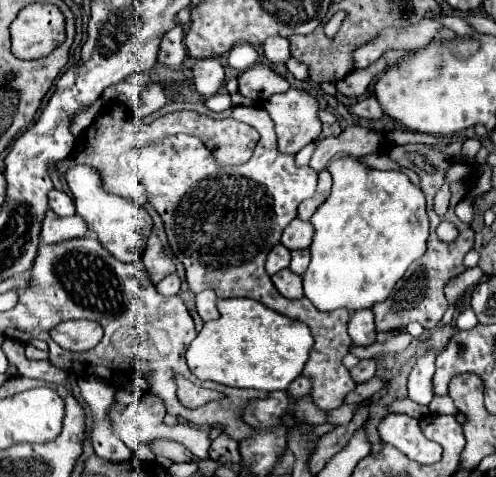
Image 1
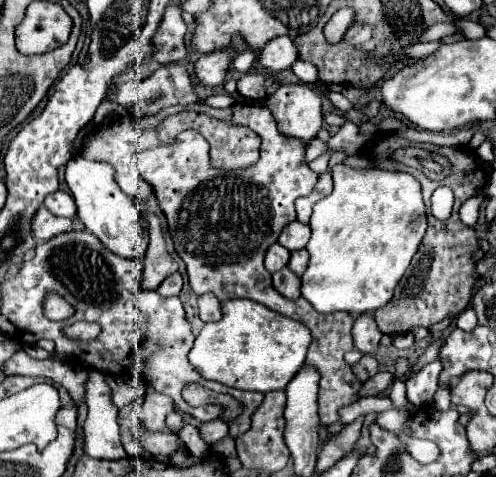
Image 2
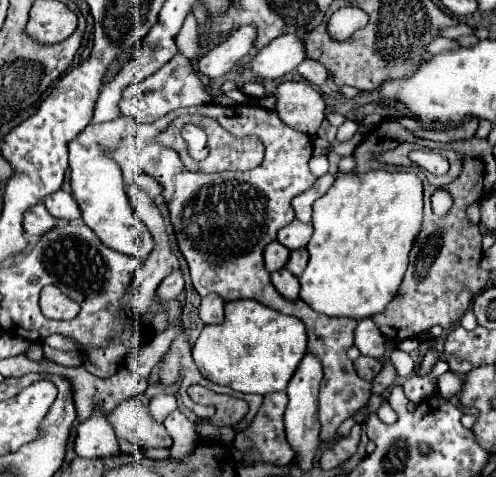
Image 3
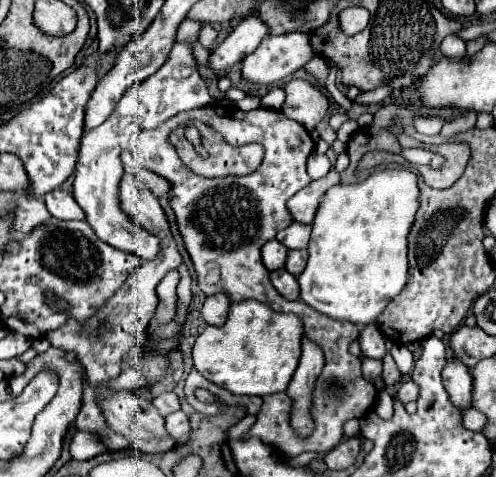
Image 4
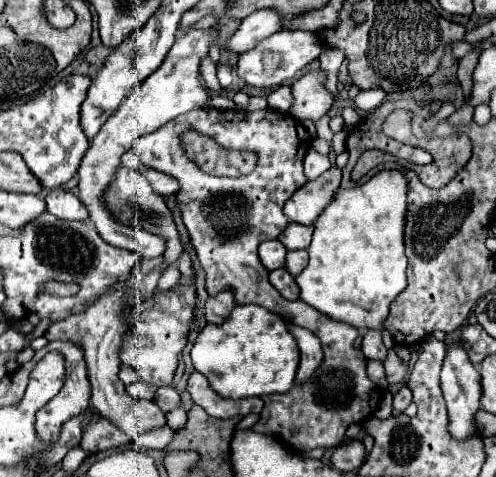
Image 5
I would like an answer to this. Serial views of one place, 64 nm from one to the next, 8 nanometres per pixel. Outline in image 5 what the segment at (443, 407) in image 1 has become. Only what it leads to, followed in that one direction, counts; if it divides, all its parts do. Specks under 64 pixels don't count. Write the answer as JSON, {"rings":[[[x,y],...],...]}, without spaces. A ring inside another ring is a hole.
{"rings":[[[454,344],[448,348],[444,366],[440,372],[440,386],[444,392],[444,400],[450,412],[450,426],[448,430],[456,438],[468,438],[470,434],[476,434],[476,424],[474,424],[474,414],[480,408],[480,374],[474,368],[474,364],[468,360],[468,354],[460,348],[460,344]]]}

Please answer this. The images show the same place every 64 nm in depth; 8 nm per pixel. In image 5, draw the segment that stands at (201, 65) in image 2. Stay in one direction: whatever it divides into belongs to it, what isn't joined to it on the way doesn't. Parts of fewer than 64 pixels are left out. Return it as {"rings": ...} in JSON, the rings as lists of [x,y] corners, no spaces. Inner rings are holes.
{"rings":[[[270,8],[256,10],[242,20],[236,34],[228,40],[226,52],[232,56],[240,56],[254,48],[258,42],[262,42],[264,38],[268,38],[270,34],[274,34],[276,30],[280,30],[280,14]]]}

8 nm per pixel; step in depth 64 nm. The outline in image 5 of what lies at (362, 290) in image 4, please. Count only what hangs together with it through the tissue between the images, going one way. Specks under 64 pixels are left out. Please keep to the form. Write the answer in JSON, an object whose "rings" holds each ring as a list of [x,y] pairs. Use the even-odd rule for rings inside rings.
{"rings":[[[382,170],[374,174],[366,184],[348,190],[338,188],[332,204],[328,204],[322,216],[314,222],[314,234],[308,248],[310,262],[302,274],[296,276],[300,286],[300,300],[334,320],[352,324],[358,329],[380,330],[387,349],[393,347],[394,340],[382,322],[388,316],[388,306],[392,300],[406,288],[408,258],[404,254],[404,224],[408,212],[408,190],[408,178],[400,170]]]}

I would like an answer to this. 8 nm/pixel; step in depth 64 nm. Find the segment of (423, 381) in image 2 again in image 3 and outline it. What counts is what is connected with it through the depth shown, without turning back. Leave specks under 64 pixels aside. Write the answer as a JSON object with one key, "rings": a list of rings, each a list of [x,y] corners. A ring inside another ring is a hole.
{"rings":[[[438,360],[432,370],[428,374],[412,374],[406,382],[404,382],[404,392],[406,392],[406,398],[414,404],[420,404],[424,402],[430,394],[436,392],[436,384],[438,384],[438,378],[448,370],[448,364],[444,360]]]}

